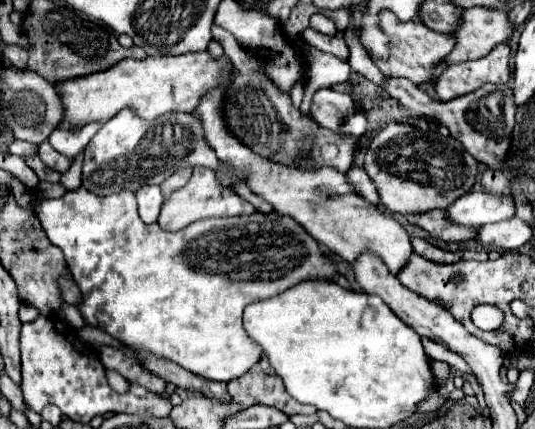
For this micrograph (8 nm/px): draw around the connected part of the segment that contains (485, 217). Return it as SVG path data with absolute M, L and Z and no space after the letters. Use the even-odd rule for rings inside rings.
M473 191L459 197L449 209L447 217L457 225L481 227L515 217L515 199L511 195L495 195L487 191Z

